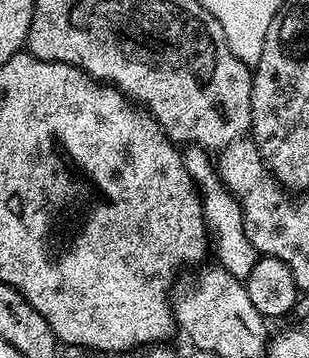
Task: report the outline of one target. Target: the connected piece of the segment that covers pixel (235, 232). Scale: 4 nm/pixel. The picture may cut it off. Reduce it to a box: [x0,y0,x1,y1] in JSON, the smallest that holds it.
[185,146,259,282]

